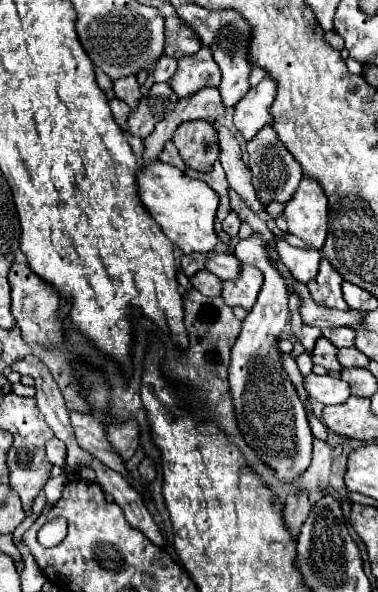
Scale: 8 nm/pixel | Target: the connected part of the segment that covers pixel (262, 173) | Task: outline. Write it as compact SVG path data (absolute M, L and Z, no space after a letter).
M264 126L264 130L260 130L260 134L256 134L256 138L248 142L246 150L250 156L248 168L252 172L252 184L256 186L256 194L260 194L260 202L264 202L264 206L268 206L272 200L286 204L302 180L302 168L288 152L288 148L280 142L274 128Z

